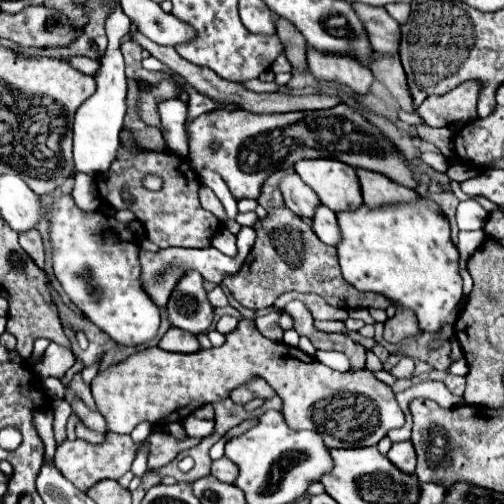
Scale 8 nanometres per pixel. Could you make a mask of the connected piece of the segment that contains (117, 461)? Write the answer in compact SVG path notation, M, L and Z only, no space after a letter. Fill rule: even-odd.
M108 432L106 440L100 442L100 444L90 444L90 442L82 440L82 438L76 438L76 440L68 440L66 438L62 444L58 444L54 462L60 468L60 472L74 486L78 486L80 490L86 492L98 480L104 480L104 478L122 478L130 470L130 466L132 466L136 448L138 448L138 444L134 444L130 436L126 436L126 434L114 434L114 432Z

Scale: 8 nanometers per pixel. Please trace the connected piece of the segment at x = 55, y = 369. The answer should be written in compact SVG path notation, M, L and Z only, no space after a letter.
M51 342L40 360L40 364L36 362L32 366L34 374L40 380L46 380L50 376L54 378L62 378L66 371L72 367L75 362L75 356L70 349Z

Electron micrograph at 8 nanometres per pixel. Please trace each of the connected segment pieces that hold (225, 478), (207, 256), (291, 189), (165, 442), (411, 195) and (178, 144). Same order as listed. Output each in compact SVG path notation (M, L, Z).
M220 458L216 462L212 462L212 476L216 476L220 482L226 482L226 484L234 484L236 482L236 474L238 474L238 466L228 460L228 458Z
M242 226L240 232L236 234L236 238L240 241L240 252L236 258L228 258L224 256L222 252L218 252L216 248L202 248L202 250L192 250L192 248L164 248L164 250L158 250L158 252L150 252L150 250L144 250L140 248L140 266L142 266L142 286L144 286L144 292L152 298L152 302L158 306L158 308L166 308L166 302L172 294L172 290L176 288L176 282L180 282L182 274L188 272L188 270L196 270L204 276L204 280L208 282L214 282L214 284L220 284L224 274L234 274L242 268L248 252L252 250L252 244L254 244L254 238L256 238L256 230L252 226Z
M288 174L280 188L286 200L286 208L290 208L300 218L312 218L312 210L316 210L316 202L320 202L320 198L316 198L316 192L310 186L304 186L300 176Z
M152 434L150 436L150 454L148 454L148 466L158 470L170 460L176 458L178 452L196 446L200 440L196 438L186 438L182 442L174 440L170 434Z
M356 170L356 174L360 178L364 204L368 208L380 208L380 206L390 206L390 204L418 202L420 200L418 192L414 192L412 188L406 188L402 184L396 184L378 172Z
M168 98L158 102L158 114L162 122L162 136L168 144L168 150L186 156L188 142L184 138L184 120L186 120L186 106L178 98Z

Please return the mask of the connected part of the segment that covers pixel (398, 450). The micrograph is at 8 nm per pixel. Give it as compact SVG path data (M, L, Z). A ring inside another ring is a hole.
M410 440L392 444L392 448L386 456L392 460L392 464L396 464L404 472L412 472L416 468L416 452L414 452L414 446Z

